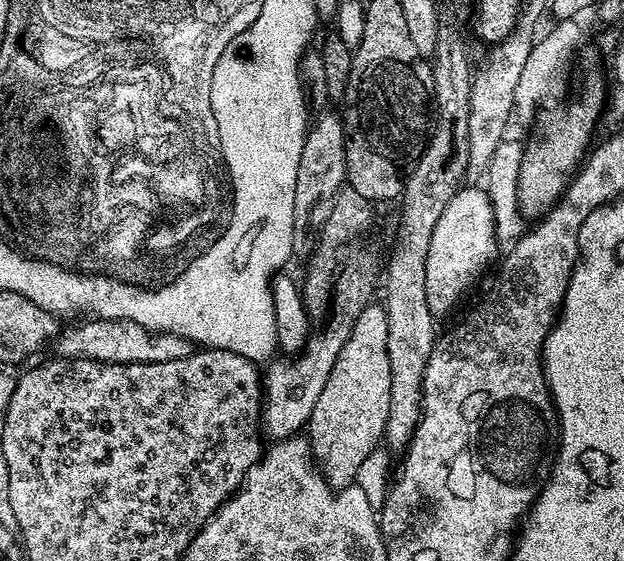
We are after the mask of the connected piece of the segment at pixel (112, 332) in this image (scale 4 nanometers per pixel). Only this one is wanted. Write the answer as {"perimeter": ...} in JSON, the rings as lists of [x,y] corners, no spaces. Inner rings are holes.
{"perimeter":[[[88,319],[85,325],[76,325],[55,338],[55,356],[73,361],[90,359],[102,363],[162,363],[190,356],[194,351],[191,341],[184,337],[175,337],[172,333],[153,333],[133,321],[101,321]]]}

